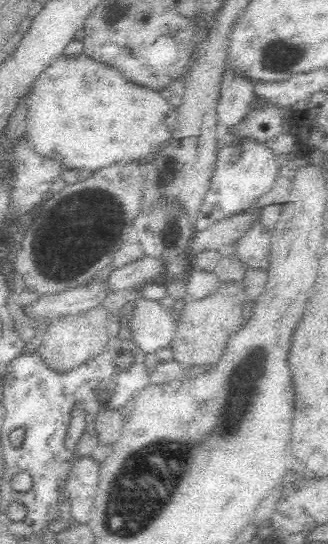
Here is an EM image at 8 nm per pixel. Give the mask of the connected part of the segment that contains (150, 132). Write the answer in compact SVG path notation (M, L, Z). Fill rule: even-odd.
M83 52L78 56L59 55L40 72L40 76L34 80L30 92L26 94L26 112L24 112L26 140L32 146L32 151L38 154L40 159L52 160L58 166L66 166L66 168L90 168L90 170L106 166L106 164L112 164L116 160L132 160L132 158L140 158L140 156L148 154L150 150L154 150L158 144L162 144L170 136L170 132L176 126L176 118L178 118L178 114L172 110L172 106L166 102L165 98L158 96L158 90L148 90L148 88L142 88L142 86L136 86L135 83L124 80L118 70L94 60L94 58L85 55Z

